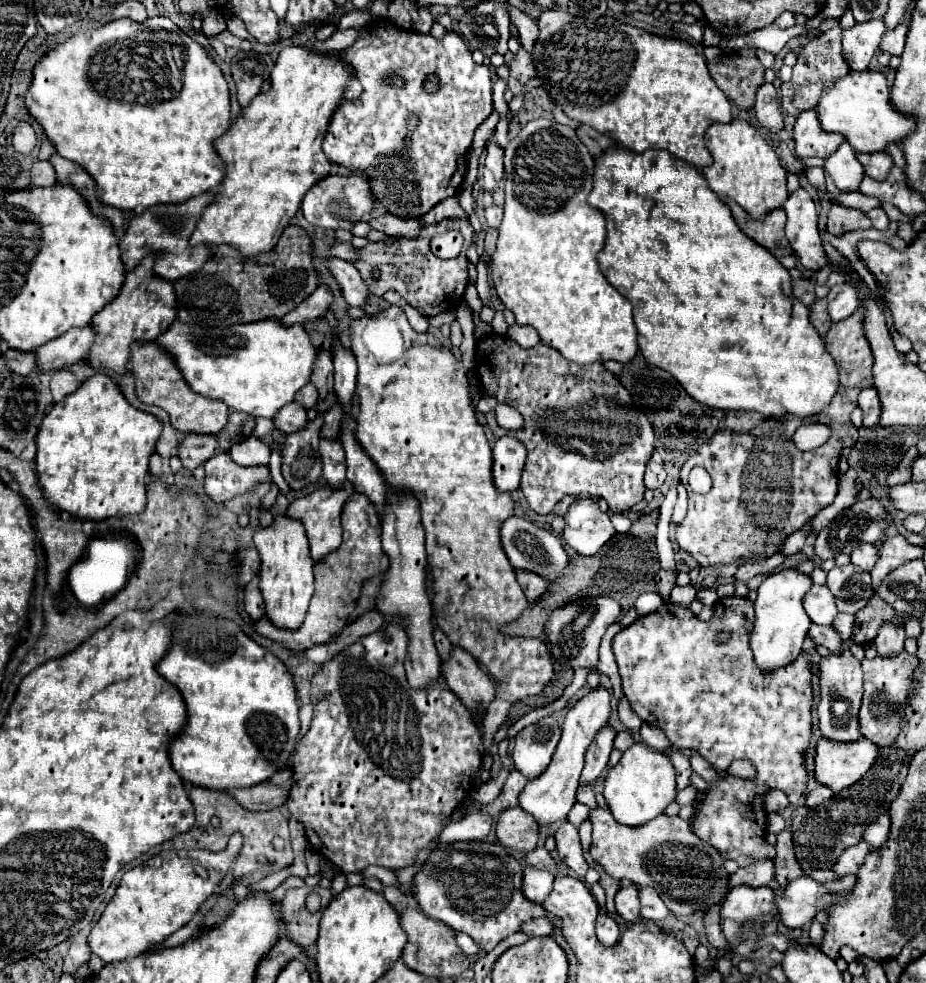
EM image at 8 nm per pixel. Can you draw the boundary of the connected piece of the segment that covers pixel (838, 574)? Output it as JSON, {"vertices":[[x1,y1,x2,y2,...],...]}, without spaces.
{"vertices":[[851,564,829,570,825,584,835,598,839,612,855,614,861,608,865,608,869,598,873,596,869,572,861,572,857,566]]}

